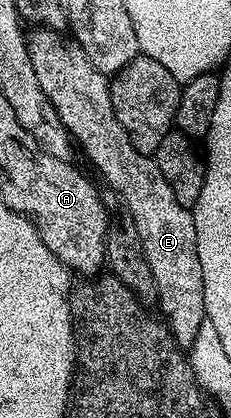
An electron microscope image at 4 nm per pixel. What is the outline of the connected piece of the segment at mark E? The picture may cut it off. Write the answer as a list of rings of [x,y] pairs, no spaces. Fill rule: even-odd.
[[[39,28],[39,29],[43,29],[43,30],[35,30],[33,32],[30,31],[29,41],[27,44],[27,51],[29,52],[29,60],[33,60],[33,72],[37,72],[37,84],[41,84],[41,92],[45,92],[45,96],[53,104],[53,108],[57,112],[57,116],[61,116],[61,124],[63,125],[64,128],[67,129],[67,133],[70,134],[72,139],[74,139],[74,141],[77,143],[78,149],[82,151],[82,153],[83,150],[85,153],[87,153],[87,158],[89,161],[92,162],[93,165],[95,165],[96,172],[99,173],[100,176],[103,177],[104,180],[107,181],[108,184],[111,185],[112,188],[115,189],[117,193],[119,193],[119,198],[121,201],[123,201],[120,203],[122,203],[122,205],[126,208],[126,210],[130,212],[130,214],[133,216],[133,224],[137,224],[137,232],[141,236],[141,244],[145,248],[145,260],[149,260],[149,268],[153,268],[153,280],[157,284],[157,296],[159,297],[157,303],[157,310],[159,309],[160,311],[158,310],[158,313],[161,315],[163,321],[166,322],[167,327],[171,329],[171,335],[173,336],[173,340],[177,345],[184,348],[194,347],[195,341],[197,340],[197,332],[201,332],[201,324],[207,321],[207,313],[205,312],[205,280],[201,276],[201,260],[197,256],[197,228],[195,227],[195,215],[194,213],[192,213],[190,209],[188,209],[188,207],[182,206],[181,204],[177,204],[177,196],[173,196],[173,188],[169,188],[169,180],[165,180],[165,176],[161,176],[161,168],[157,168],[157,164],[155,163],[154,157],[152,157],[152,155],[149,154],[142,154],[141,152],[137,152],[137,148],[133,148],[133,140],[129,140],[129,132],[125,132],[125,128],[121,128],[121,120],[117,120],[117,112],[113,112],[113,100],[111,99],[111,84],[108,75],[101,73],[100,70],[98,70],[97,68],[93,68],[93,64],[89,59],[87,59],[87,54],[85,53],[85,51],[83,51],[83,49],[79,47],[78,44],[76,44],[74,41],[68,40],[68,42],[62,42],[62,40],[59,39],[58,36],[54,34],[53,31],[51,31],[54,29],[51,28]]]

